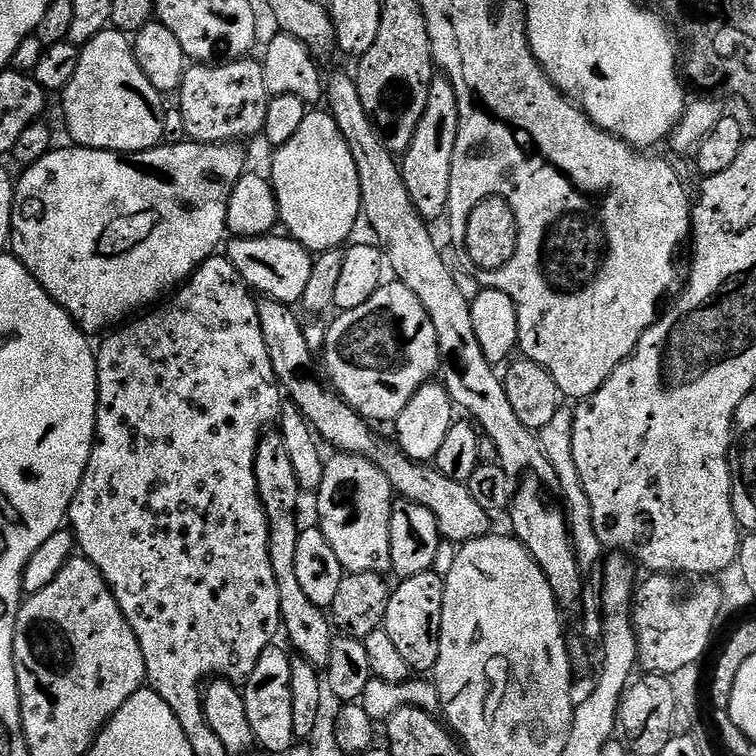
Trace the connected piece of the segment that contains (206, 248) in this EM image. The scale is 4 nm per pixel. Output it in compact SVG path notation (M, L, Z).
M164 142L164 143L161 143L161 145L160 145L160 147L159 147L159 148L151 148L151 149L150 149L150 150L146 150L146 151L145 151L145 152L107 152L107 151L106 151L106 150L94 150L94 149L93 149L93 148L82 148L82 147L79 147L79 146L67 146L67 147L68 147L68 148L60 148L60 146L56 146L56 147L53 147L53 149L52 149L52 151L51 151L51 152L48 152L48 153L47 153L47 154L45 154L45 155L44 155L44 156L43 156L43 158L42 158L42 159L40 159L40 160L39 160L39 161L38 161L38 162L34 162L34 163L33 163L33 164L30 164L30 165L27 165L27 167L25 167L25 168L24 168L24 169L23 169L23 171L21 171L21 172L24 172L24 173L22 173L22 174L21 174L21 176L18 176L18 179L17 179L17 180L16 180L16 181L15 181L15 184L14 184L14 191L13 191L13 193L12 193L12 238L11 238L11 241L10 241L10 252L11 252L11 255L13 255L13 256L15 256L15 257L16 257L16 259L18 259L18 260L20 260L20 261L21 261L21 262L22 262L22 266L26 266L26 270L27 270L27 271L28 271L28 272L29 272L29 274L31 274L31 275L32 275L32 277L34 277L34 279L36 279L36 280L37 280L37 281L38 281L38 283L40 283L40 285L41 285L41 286L42 286L42 290L46 290L46 294L50 294L50 298L54 298L54 302L58 302L58 306L62 306L62 310L66 310L66 314L70 314L70 318L71 318L71 319L72 319L72 321L74 321L74 322L75 322L75 324L76 324L76 325L77 325L77 326L78 326L78 327L80 327L80 328L81 328L81 330L83 330L83 332L84 332L84 333L86 333L86 334L93 334L93 333L92 333L92 332L100 332L100 331L101 331L101 332L100 332L100 333L103 333L103 332L104 332L104 331L105 331L105 330L108 330L108 329L111 329L111 328L112 328L112 327L113 327L113 326L116 326L116 325L119 325L119 324L120 324L120 323L121 323L121 321L123 321L123 320L124 320L124 319L125 319L125 317L124 317L124 318L123 318L123 316L124 316L124 315L126 315L126 314L127 314L127 312L132 312L132 311L134 311L134 310L135 310L135 308L140 308L140 307L141 307L141 308L140 308L140 309L143 309L143 308L144 308L144 307L145 307L145 306L148 306L148 305L144 305L144 306L143 306L143 304L148 304L148 303L150 303L150 302L151 302L151 300L156 300L156 299L157 299L157 300L156 300L156 301L159 301L159 300L160 300L160 299L161 299L161 297L163 297L163 296L164 296L164 295L165 295L165 294L168 294L168 293L171 293L171 292L172 292L172 291L173 291L173 289L175 289L175 288L176 288L176 287L177 287L177 286L179 286L179 285L181 285L181 284L183 284L183 283L184 283L184 281L185 281L185 280L187 280L187 279L188 279L188 277L189 277L189 276L191 276L191 275L192 275L192 273L193 273L193 272L195 272L195 271L196 271L196 269L197 269L197 268L199 268L199 267L200 267L200 264L201 264L201 263L202 263L202 261L203 261L203 260L208 260L208 259L210 259L210 257L212 257L212 256L215 256L215 255L217 255L217 252L218 252L218 249L219 249L219 248L216 248L216 247L218 247L218 246L219 246L219 244L220 244L220 243L222 243L222 244L221 244L221 245L223 245L223 244L224 244L224 243L225 243L225 240L224 240L224 236L225 236L225 237L226 237L226 233L227 233L227 232L228 232L228 203L229 203L229 202L230 202L230 198L231 198L231 197L232 197L232 191L233 191L233 190L234 190L234 186L235 186L235 185L236 185L236 183L237 183L237 182L239 182L239 180L240 180L240 178L241 178L241 176L243 176L243 175L245 175L245 172L246 172L246 168L244 168L244 147L245 147L245 145L244 145L244 144L243 144L243 143L240 143L240 142L229 142L229 143L227 143L227 144L198 144L198 143L195 143L195 142L185 142L185 143L183 143L183 144L170 144L170 143L167 143L167 142Z

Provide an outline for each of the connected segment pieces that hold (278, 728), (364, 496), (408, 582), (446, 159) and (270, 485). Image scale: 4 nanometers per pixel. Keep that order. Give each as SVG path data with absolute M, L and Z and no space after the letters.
M279 646L262 650L262 658L258 658L258 666L254 666L254 674L242 685L246 702L246 718L250 721L250 730L254 730L254 738L259 747L268 752L287 754L294 746L294 710L290 706L290 662L292 656L283 652Z
M340 452L328 456L316 497L318 527L342 562L345 573L392 572L390 558L390 514L394 489L382 470L364 456Z
M423 572L405 576L400 585L391 589L384 615L383 628L402 654L413 673L428 674L438 662L438 638L442 626L442 602L444 601L444 577L437 572Z
M436 74L432 78L430 98L426 98L426 110L422 110L422 122L418 122L418 130L414 130L414 139L402 154L406 190L410 190L410 198L418 214L426 221L435 222L448 211L454 142L458 142L458 98L447 76Z
M279 430L263 433L254 454L254 478L258 486L258 498L268 519L268 545L270 546L270 566L274 569L274 582L278 582L278 606L283 635L288 635L292 643L291 651L303 660L309 660L318 670L327 669L330 646L334 639L334 629L329 613L314 606L310 597L298 583L298 573L294 571L294 561L298 554L298 538L302 524L296 521L296 507L300 504L302 489L291 466L290 455L286 452L286 442Z

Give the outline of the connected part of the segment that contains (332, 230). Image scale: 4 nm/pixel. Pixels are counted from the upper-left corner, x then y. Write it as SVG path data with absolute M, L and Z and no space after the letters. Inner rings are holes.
M308 111L294 138L273 152L270 179L283 231L313 254L347 245L348 235L362 220L358 166L354 166L354 154L350 154L332 113Z

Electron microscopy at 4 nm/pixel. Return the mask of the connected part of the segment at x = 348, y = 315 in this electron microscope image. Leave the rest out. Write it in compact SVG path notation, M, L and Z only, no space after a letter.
M399 282L388 283L381 283L380 289L370 298L366 298L362 306L354 306L354 310L339 313L326 334L322 351L322 368L324 364L331 387L340 399L346 401L359 416L369 422L396 421L398 414L406 410L406 402L410 402L410 398L414 398L420 387L437 375L440 367L438 334L434 334L434 322L430 322L430 314L426 314L422 302L414 298L414 290Z

